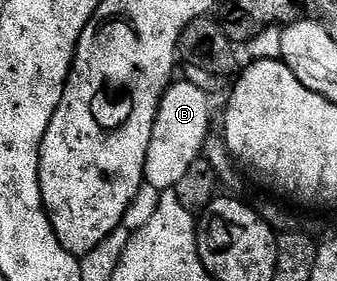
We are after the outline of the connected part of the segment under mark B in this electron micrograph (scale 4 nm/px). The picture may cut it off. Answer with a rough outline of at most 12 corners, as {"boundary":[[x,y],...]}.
{"boundary":[[170,83],[147,146],[145,183],[172,190],[202,155],[210,97]]}

